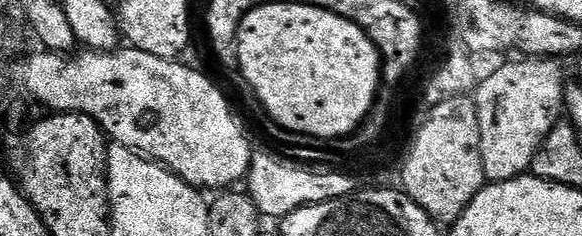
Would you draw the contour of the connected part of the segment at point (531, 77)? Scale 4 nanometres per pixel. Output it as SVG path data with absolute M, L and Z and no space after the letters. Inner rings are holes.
M515 59L512 65L503 65L495 69L487 78L478 82L473 93L477 107L477 119L481 127L481 163L487 181L512 181L515 177L524 176L533 163L533 155L545 143L545 135L553 131L553 127L565 113L565 84L563 85L563 69L555 59Z

